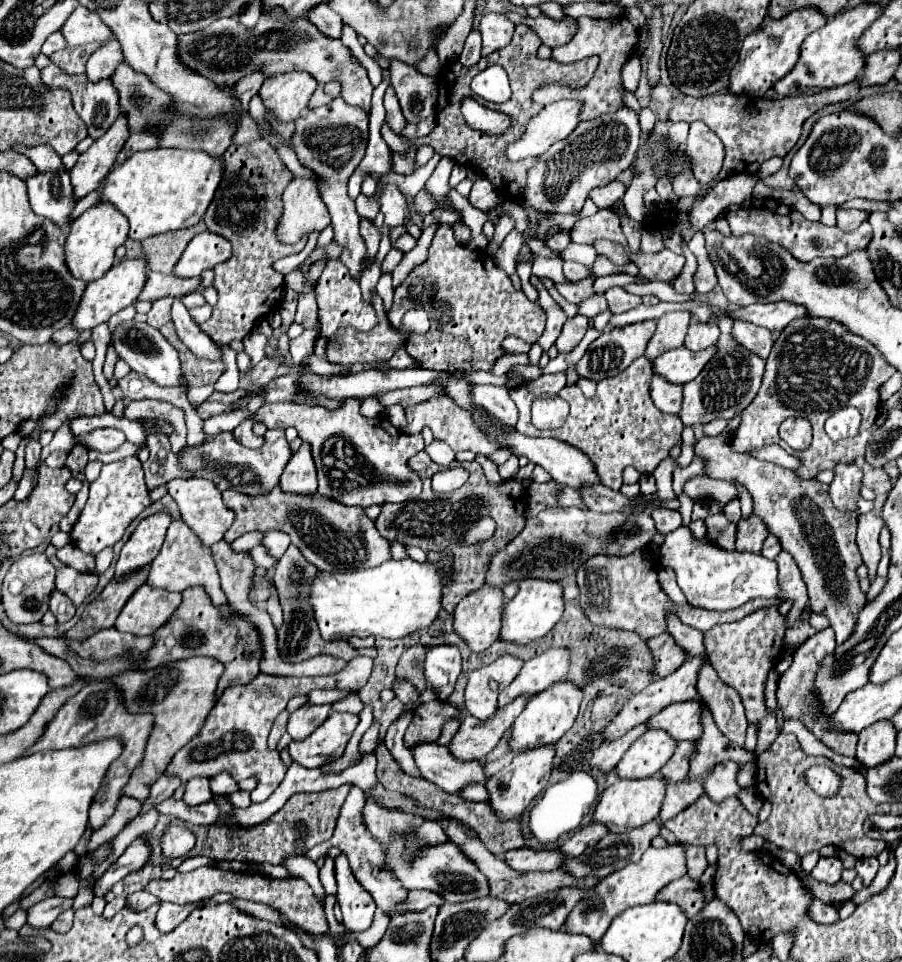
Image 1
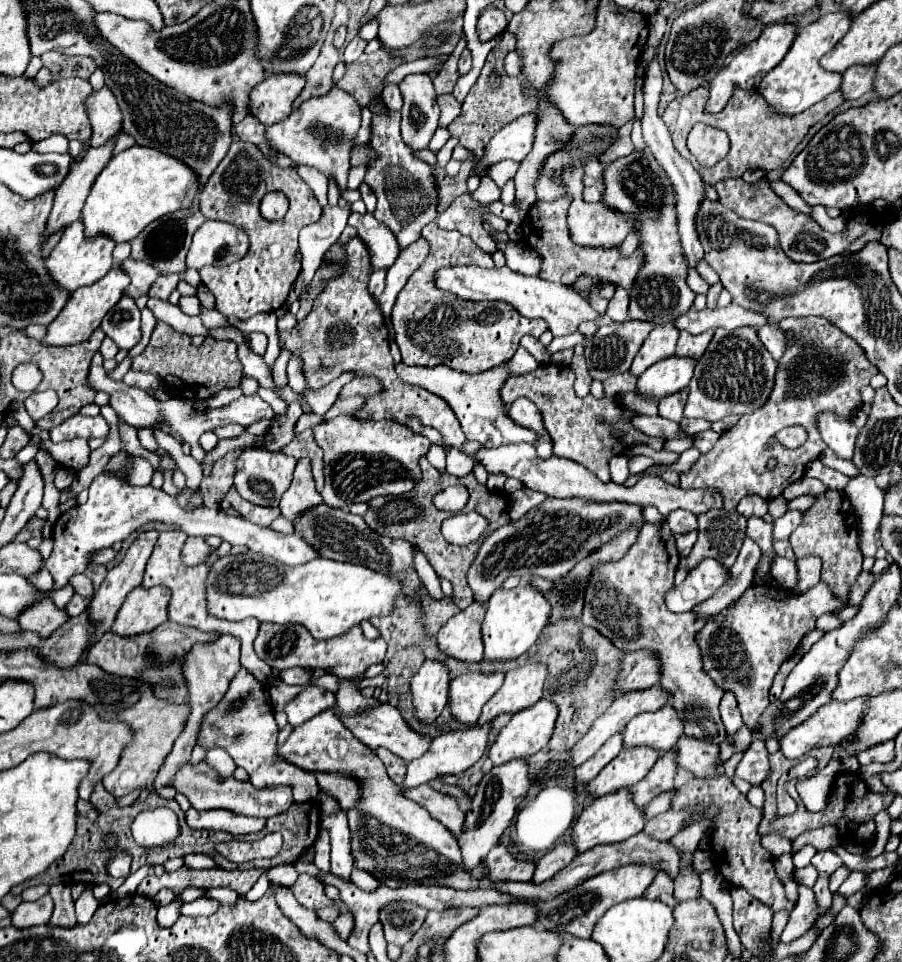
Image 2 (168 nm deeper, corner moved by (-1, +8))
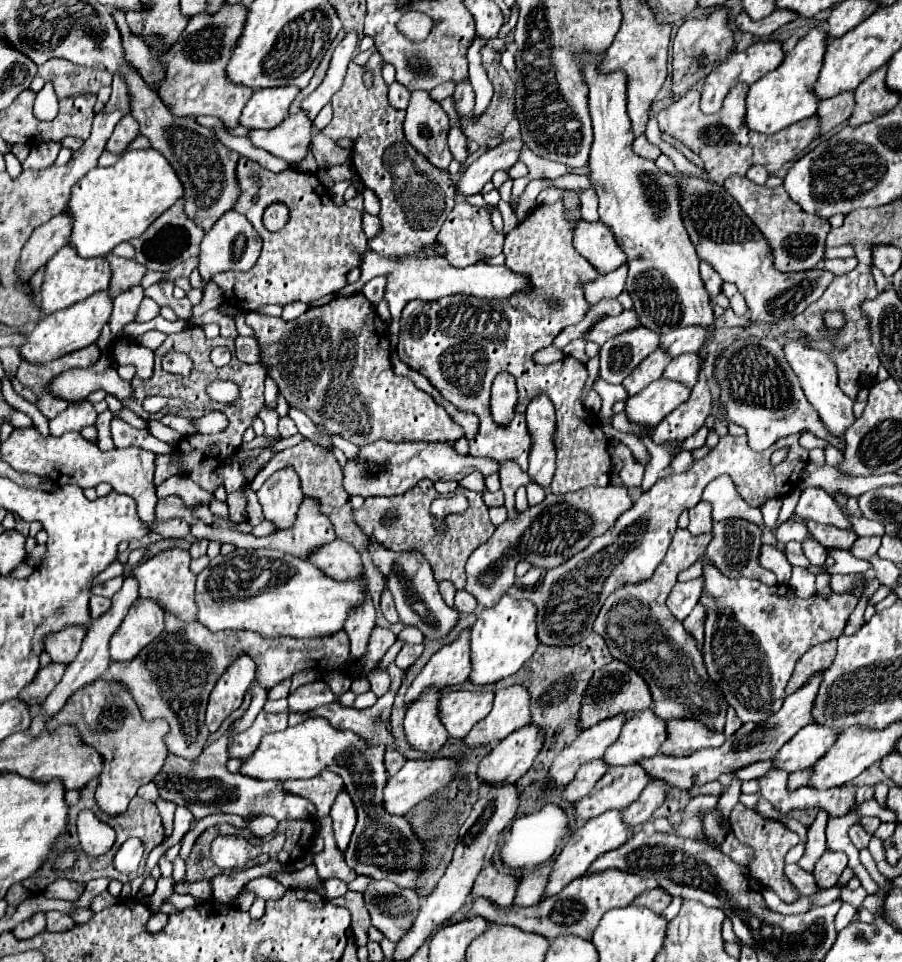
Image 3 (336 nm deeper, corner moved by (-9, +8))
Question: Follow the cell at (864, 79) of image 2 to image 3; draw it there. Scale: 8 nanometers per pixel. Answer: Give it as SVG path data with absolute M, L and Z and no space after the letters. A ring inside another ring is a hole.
M844 92L844 96L834 96L830 100L822 100L818 104L816 116L820 122L820 134L830 132L850 118L854 106L854 92Z

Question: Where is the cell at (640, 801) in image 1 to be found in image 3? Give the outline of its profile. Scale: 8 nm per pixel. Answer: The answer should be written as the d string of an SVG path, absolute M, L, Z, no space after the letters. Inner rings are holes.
M606 812L602 816L598 816L596 820L588 820L582 828L574 830L570 840L566 842L566 846L560 850L560 854L556 856L554 864L552 864L552 872L550 872L550 880L546 884L546 890L544 890L544 896L542 900L546 898L552 898L556 896L566 884L570 884L572 880L580 878L586 874L586 870L590 868L590 864L604 852L610 852L614 848L620 848L628 838L630 838L630 828L626 828L626 824L622 824L620 820L620 812Z

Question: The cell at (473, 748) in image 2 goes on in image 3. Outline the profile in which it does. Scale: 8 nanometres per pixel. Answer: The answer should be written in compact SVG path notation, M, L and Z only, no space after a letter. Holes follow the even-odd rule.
M434 758L434 760L408 760L404 768L396 774L390 776L384 788L382 796L382 806L388 814L392 816L404 816L410 808L414 808L418 802L434 794L436 790L448 786L454 780L454 774L458 770L458 762L450 758Z

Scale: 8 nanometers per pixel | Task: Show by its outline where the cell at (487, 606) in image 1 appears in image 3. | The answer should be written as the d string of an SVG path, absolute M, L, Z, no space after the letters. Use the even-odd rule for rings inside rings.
M470 630L462 632L462 636L438 650L430 662L422 668L422 672L416 676L416 680L410 684L406 692L406 708L418 700L418 696L426 688L436 688L438 692L444 692L448 686L462 684L470 676Z

